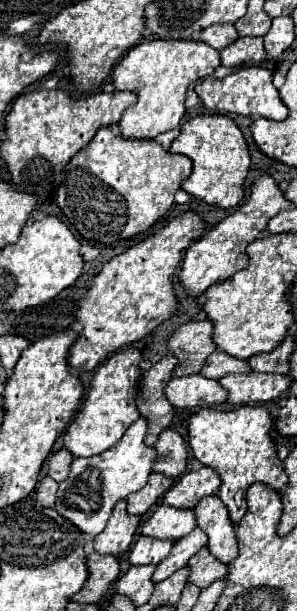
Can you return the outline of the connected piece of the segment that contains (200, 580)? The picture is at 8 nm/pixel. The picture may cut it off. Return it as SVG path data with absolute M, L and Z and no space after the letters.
M206 547L200 549L188 561L188 567L190 567L188 583L196 585L198 589L206 589L210 583L222 579L226 575L226 569L228 569L228 565L222 561L216 561L216 557L212 557Z

